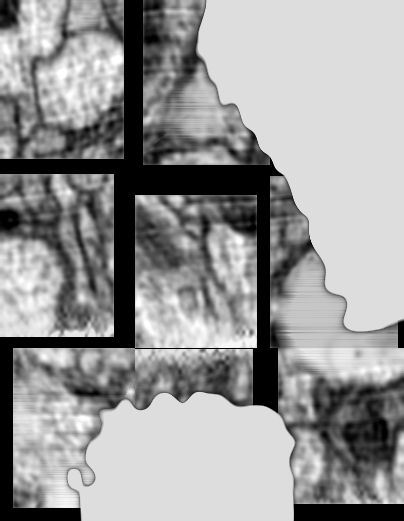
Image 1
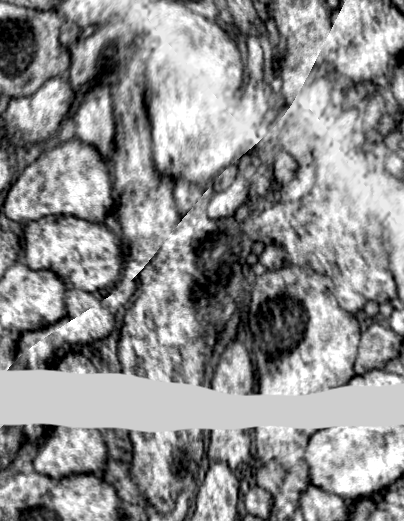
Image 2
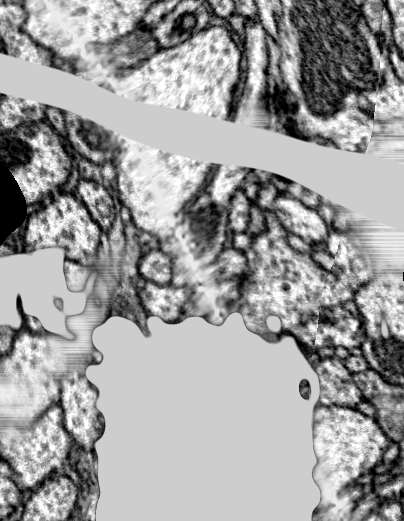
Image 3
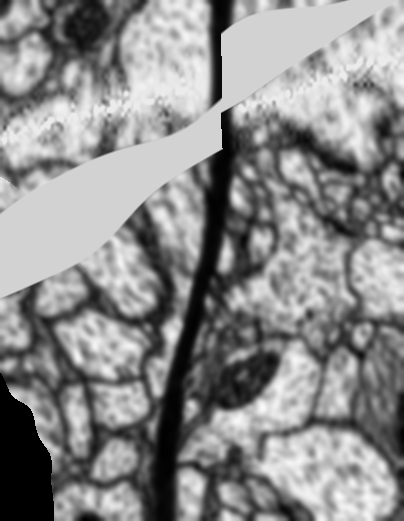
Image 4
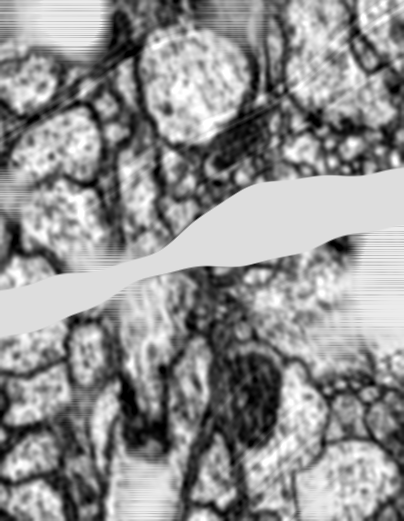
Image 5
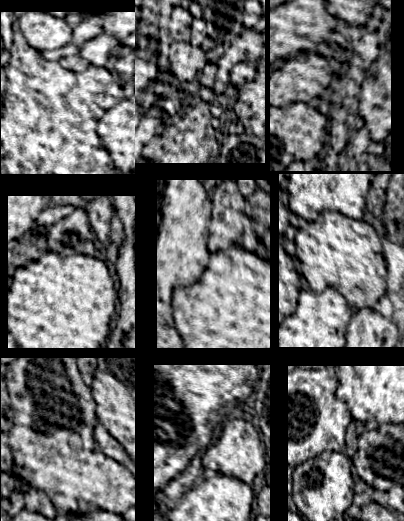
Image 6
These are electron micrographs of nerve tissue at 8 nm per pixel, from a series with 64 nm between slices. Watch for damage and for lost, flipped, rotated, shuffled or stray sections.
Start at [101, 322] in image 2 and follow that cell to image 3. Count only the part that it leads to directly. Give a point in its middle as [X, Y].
[35, 456]

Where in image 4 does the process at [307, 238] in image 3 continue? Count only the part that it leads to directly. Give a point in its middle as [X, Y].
[296, 172]

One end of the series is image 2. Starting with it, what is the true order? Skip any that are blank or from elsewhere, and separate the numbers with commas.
2, 4, 5, 1, 6, 3

